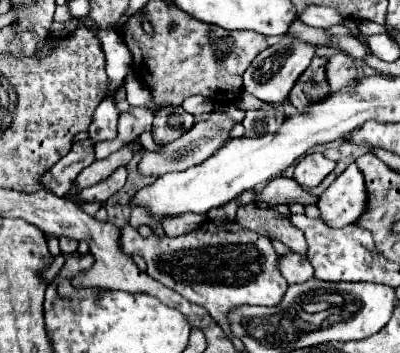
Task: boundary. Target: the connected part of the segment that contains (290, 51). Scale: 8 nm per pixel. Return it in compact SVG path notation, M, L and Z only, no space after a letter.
M283 34L277 38L279 40L273 40L267 50L263 50L259 56L255 56L255 60L251 62L251 66L247 68L247 72L243 76L245 92L257 96L263 102L271 102L271 104L281 104L287 98L295 80L307 70L307 66L311 64L311 60L315 56L315 50L317 50L313 44L299 40L291 34Z

